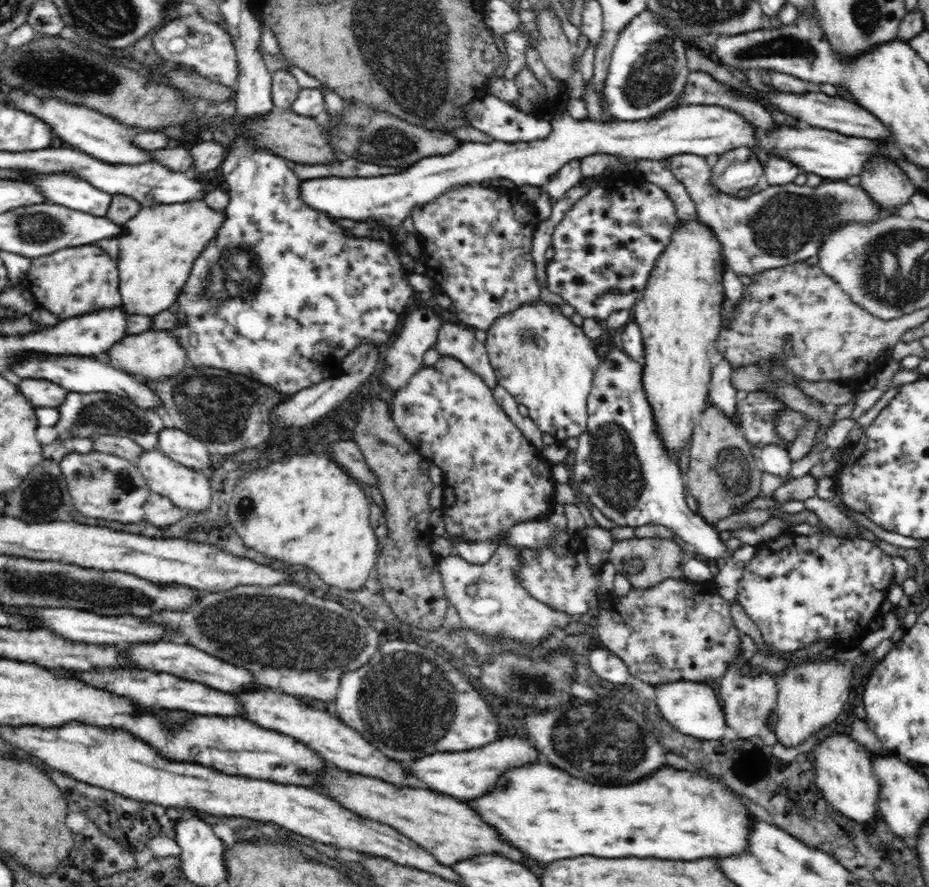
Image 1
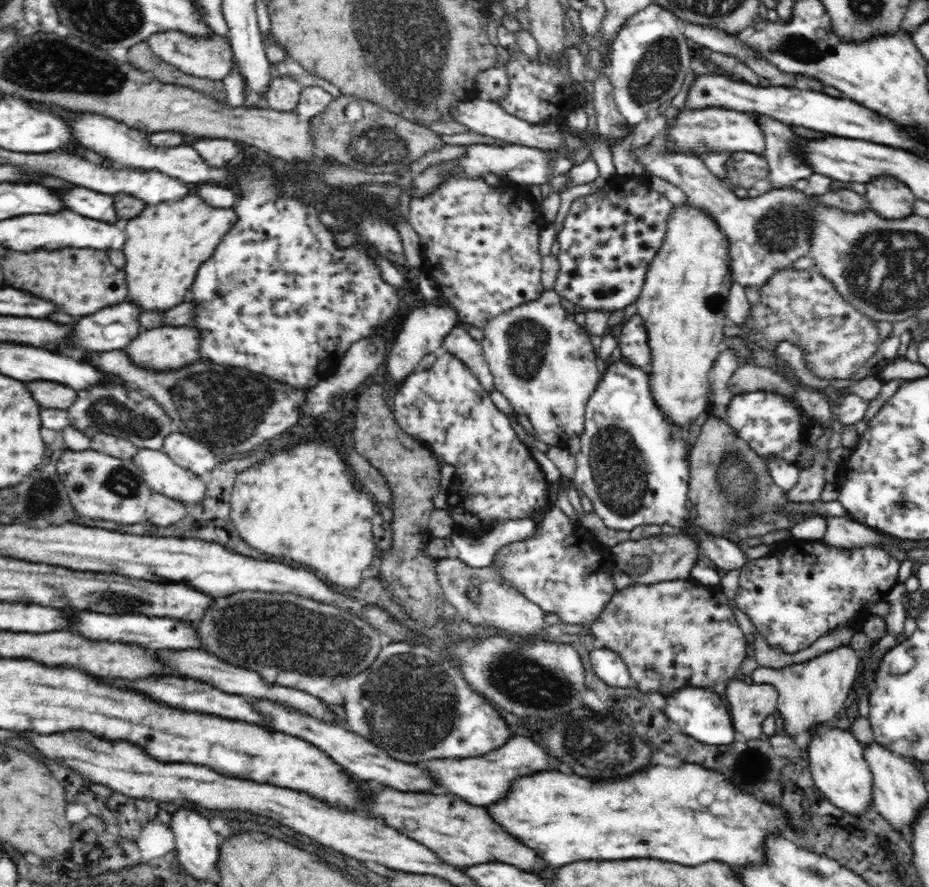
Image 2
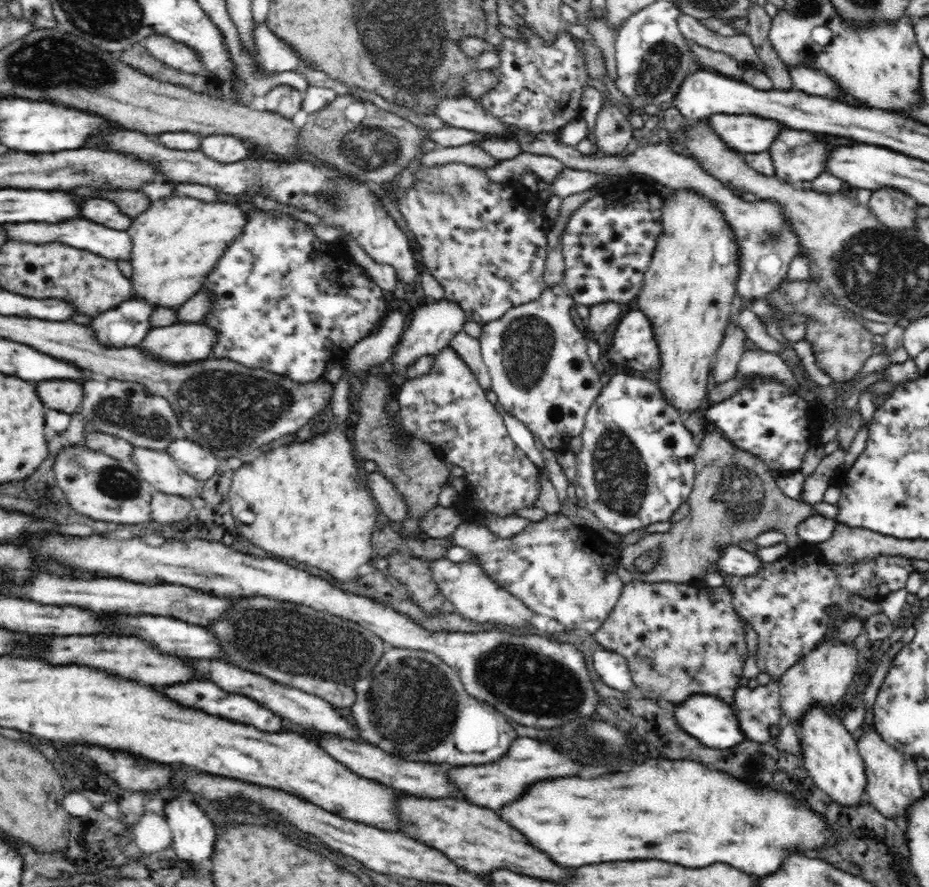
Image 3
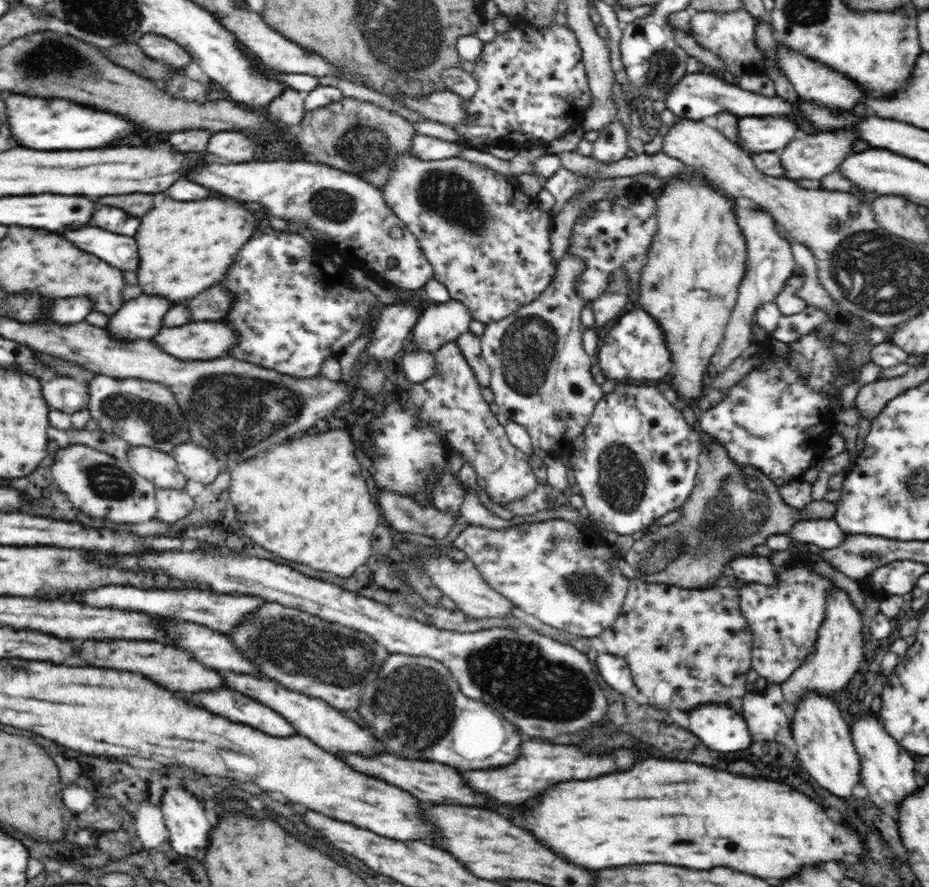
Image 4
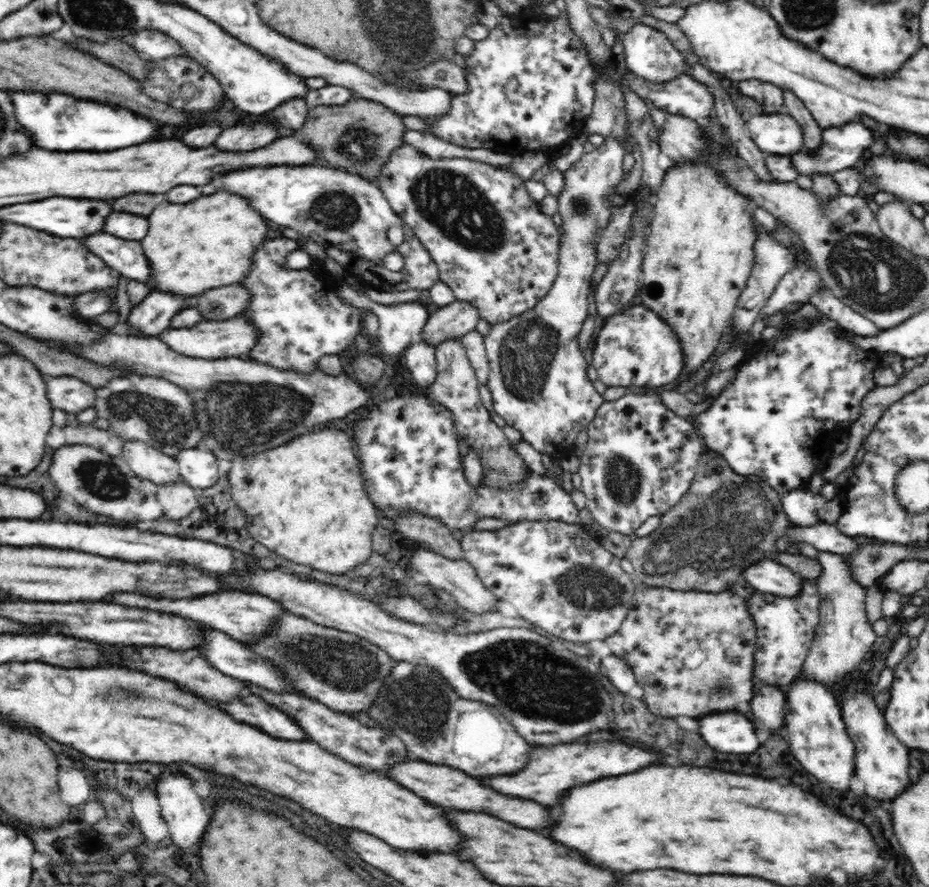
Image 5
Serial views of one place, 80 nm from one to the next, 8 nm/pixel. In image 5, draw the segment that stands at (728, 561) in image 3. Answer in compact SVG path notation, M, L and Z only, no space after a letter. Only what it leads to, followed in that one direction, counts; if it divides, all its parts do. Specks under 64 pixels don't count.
M762 559L742 570L753 589L774 596L794 598L802 590L802 577L772 559Z

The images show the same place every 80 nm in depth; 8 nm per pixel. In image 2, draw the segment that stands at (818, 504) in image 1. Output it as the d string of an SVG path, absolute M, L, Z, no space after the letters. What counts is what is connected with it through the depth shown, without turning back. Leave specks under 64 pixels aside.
M848 516L824 517L828 533L825 535L824 543L834 548L864 548L864 546L892 546L888 537L878 535L869 527Z

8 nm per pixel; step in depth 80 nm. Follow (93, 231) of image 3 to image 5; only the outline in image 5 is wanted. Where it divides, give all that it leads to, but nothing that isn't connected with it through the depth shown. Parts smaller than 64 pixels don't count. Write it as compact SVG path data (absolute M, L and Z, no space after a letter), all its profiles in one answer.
M104 231L78 239L82 245L88 246L90 251L102 258L110 268L120 272L121 276L136 282L148 282L148 276L151 275L150 267L140 242L126 240Z

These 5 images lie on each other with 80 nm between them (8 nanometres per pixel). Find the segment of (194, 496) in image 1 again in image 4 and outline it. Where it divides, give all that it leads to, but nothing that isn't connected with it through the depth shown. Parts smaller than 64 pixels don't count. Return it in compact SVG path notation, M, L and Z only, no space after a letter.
M131 445L126 459L140 476L152 482L158 489L183 489L188 482L171 453L147 446Z

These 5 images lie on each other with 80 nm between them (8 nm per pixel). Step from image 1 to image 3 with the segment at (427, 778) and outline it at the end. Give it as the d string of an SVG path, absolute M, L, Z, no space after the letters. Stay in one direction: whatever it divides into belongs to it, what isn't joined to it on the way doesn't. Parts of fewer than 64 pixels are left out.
M518 738L514 744L510 744L510 750L502 760L486 766L454 768L450 772L450 778L466 794L470 802L492 810L500 810L502 806L518 800L518 796L522 796L522 792L526 792L530 784L540 780L550 780L550 778L578 776L580 770L582 770L582 764L574 762L570 756L564 756L564 752L558 752L548 744L540 744L532 738Z

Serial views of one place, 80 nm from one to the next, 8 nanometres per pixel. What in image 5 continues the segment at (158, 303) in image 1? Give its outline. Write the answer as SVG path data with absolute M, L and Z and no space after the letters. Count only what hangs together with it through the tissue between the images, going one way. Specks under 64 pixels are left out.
M226 190L186 204L162 202L148 216L148 222L150 232L141 244L151 272L145 284L150 290L192 298L204 290L246 278L252 268L252 256L268 240L270 230L266 220L242 196Z

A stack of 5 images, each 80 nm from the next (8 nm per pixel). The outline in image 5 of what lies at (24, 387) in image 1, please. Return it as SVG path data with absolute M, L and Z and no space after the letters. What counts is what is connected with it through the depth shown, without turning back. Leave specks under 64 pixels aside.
M48 374L44 376L44 382L54 408L60 408L64 412L80 412L94 407L95 388L86 382L72 376L54 377Z

